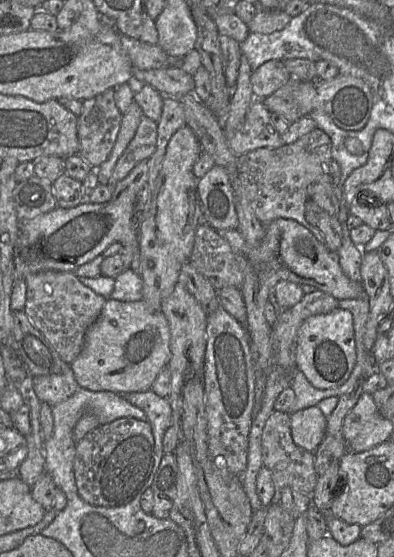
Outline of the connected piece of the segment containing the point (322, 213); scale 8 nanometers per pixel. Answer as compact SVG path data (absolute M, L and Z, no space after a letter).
M311 198L305 202L305 218L319 229L325 237L325 246L331 251L338 251L342 243L342 228L338 218L330 215Z

